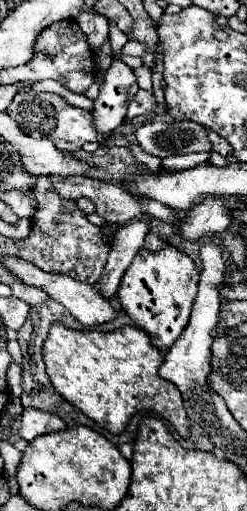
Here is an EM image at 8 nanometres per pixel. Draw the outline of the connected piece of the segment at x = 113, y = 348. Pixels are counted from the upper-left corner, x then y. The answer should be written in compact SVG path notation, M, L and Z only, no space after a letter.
M53 324L43 344L43 360L55 390L111 434L121 434L133 414L149 410L165 418L181 438L189 436L191 426L185 416L181 392L175 384L159 376L157 370L163 364L163 354L141 328L123 326L113 332L79 332Z

